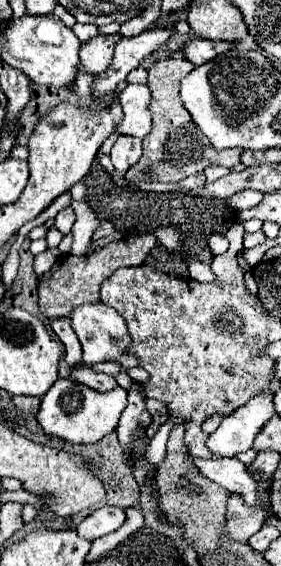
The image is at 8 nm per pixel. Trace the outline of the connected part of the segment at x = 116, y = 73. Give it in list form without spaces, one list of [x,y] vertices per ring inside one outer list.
[[[174,25],[152,27],[152,29],[144,31],[144,35],[136,35],[132,39],[122,39],[116,45],[112,65],[102,73],[104,77],[94,83],[92,97],[106,95],[106,91],[114,91],[118,81],[124,81],[126,75],[132,69],[136,69],[148,55],[152,55],[154,51],[164,47],[170,41],[170,37],[174,35],[174,31],[176,31]]]

